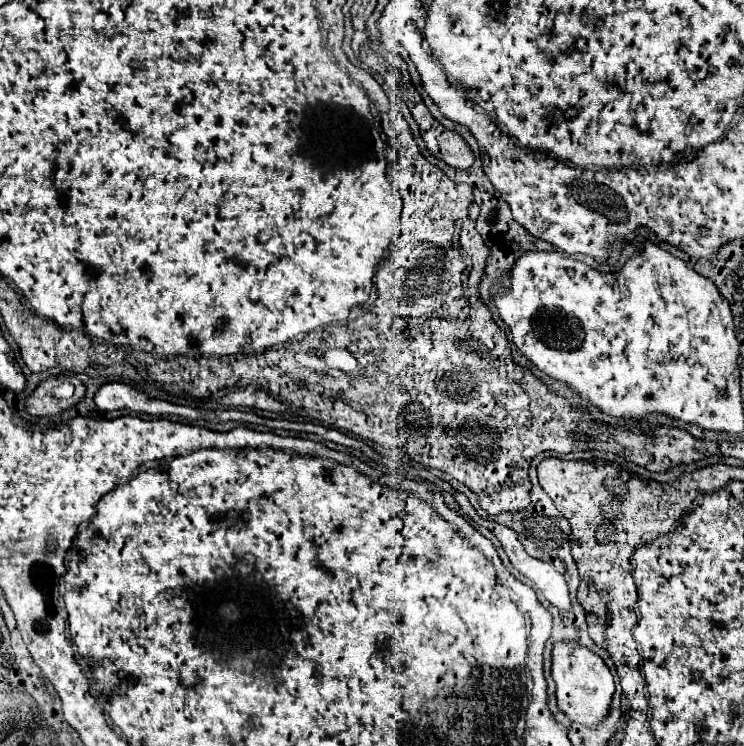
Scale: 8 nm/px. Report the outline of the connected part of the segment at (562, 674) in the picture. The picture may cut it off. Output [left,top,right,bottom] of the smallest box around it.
[552,642,614,726]

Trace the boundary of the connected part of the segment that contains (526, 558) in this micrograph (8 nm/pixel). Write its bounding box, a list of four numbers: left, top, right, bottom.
[475,522,570,610]

